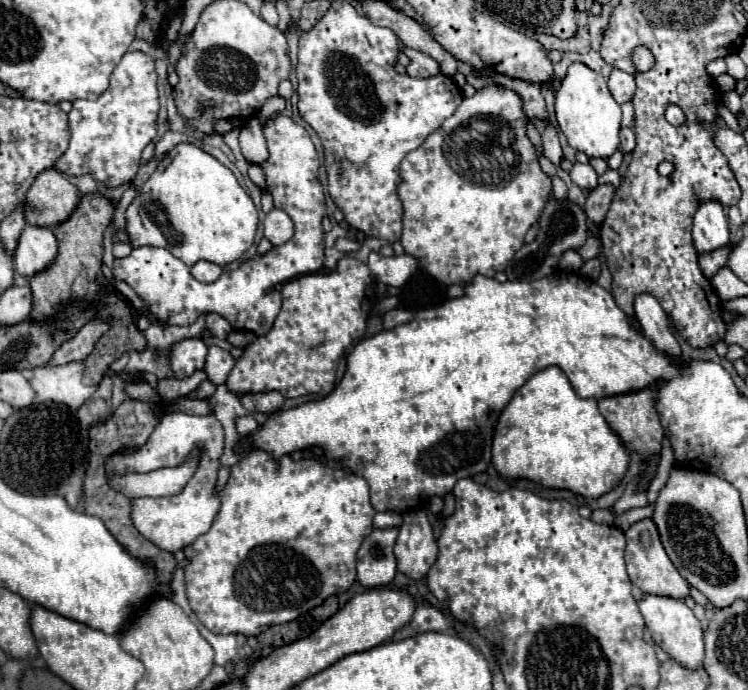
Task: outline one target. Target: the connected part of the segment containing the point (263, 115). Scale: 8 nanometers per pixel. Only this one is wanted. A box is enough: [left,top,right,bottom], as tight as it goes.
[258,95,286,125]

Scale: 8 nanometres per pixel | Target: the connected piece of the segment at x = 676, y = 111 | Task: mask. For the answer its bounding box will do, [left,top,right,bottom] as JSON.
[665,105,686,126]

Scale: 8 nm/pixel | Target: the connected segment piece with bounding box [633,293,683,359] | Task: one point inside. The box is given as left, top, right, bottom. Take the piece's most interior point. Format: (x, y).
(653, 321)

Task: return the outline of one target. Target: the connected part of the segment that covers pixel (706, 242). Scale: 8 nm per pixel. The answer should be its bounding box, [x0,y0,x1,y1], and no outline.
[693,201,729,253]

